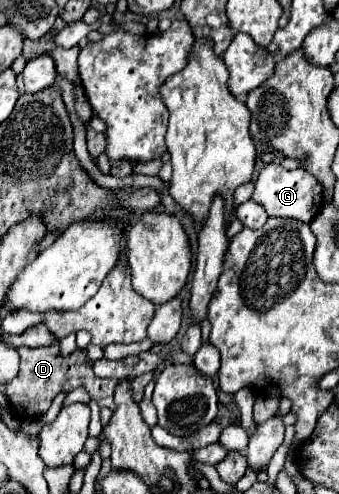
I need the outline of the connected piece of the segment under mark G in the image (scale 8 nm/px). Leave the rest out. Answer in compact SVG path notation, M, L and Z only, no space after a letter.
M269 163L259 173L251 199L257 201L259 205L263 205L269 217L289 217L289 219L299 219L299 221L309 223L317 215L317 211L321 209L323 187L305 169L287 171L281 165L277 165L277 163Z

